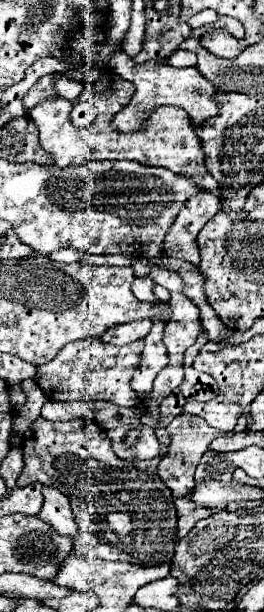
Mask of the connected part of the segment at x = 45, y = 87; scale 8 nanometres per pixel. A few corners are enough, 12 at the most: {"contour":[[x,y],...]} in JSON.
{"contour":[[41,76],[25,94],[23,104],[29,110],[33,104],[49,96],[53,90],[53,76]]}

